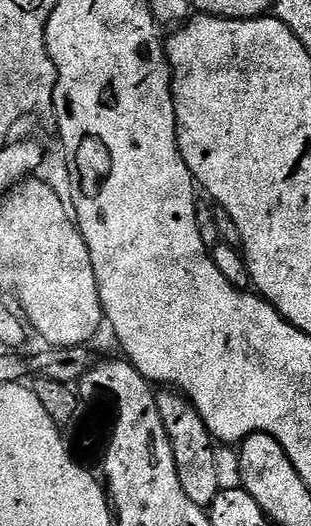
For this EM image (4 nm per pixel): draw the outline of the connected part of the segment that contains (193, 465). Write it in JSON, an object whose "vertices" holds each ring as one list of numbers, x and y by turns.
{"vertices":[[160,391,156,395,155,405,163,423,163,430,171,443,181,490,185,490,185,498,189,498,189,502,193,502,196,508,206,509,221,491,219,468,215,465,215,452,211,449,213,437,204,426,202,418,199,417,199,413,196,412,190,400,178,391]]}

